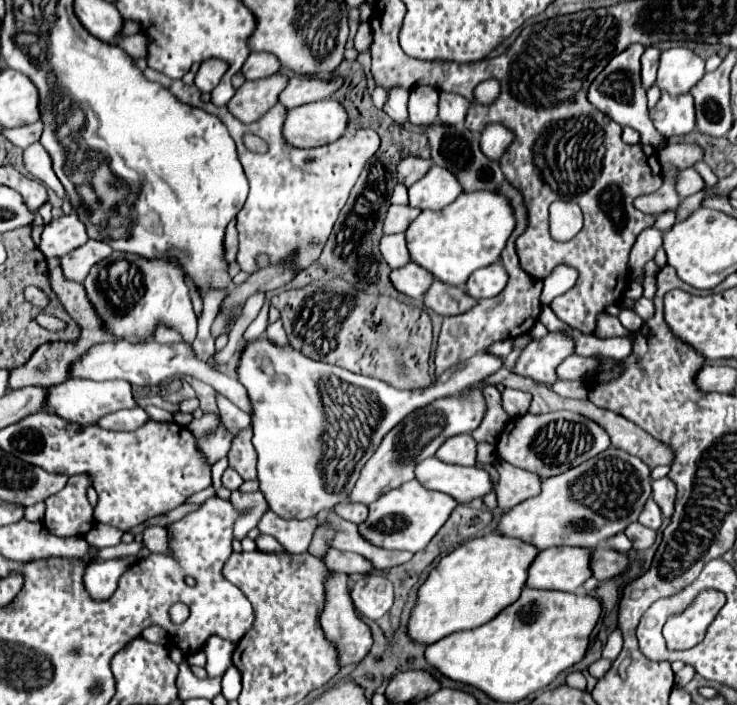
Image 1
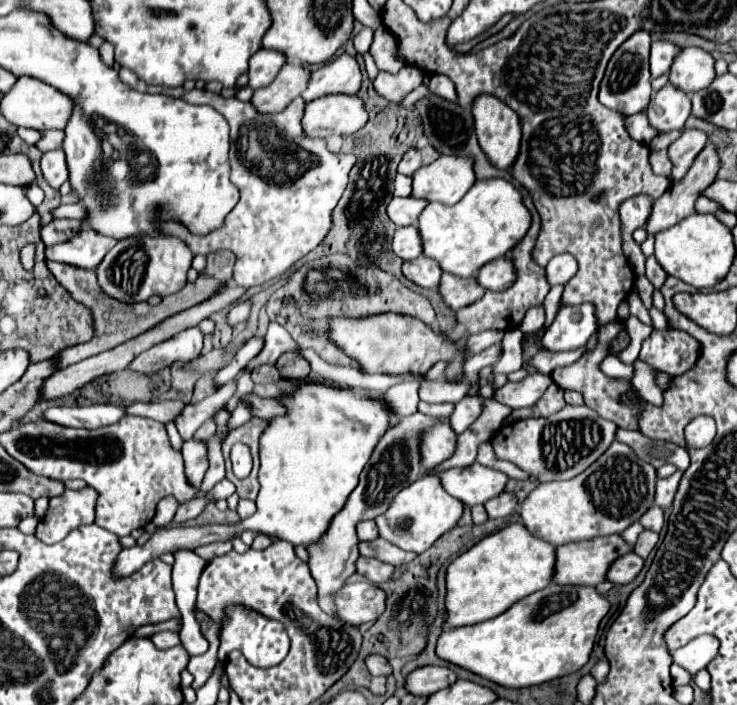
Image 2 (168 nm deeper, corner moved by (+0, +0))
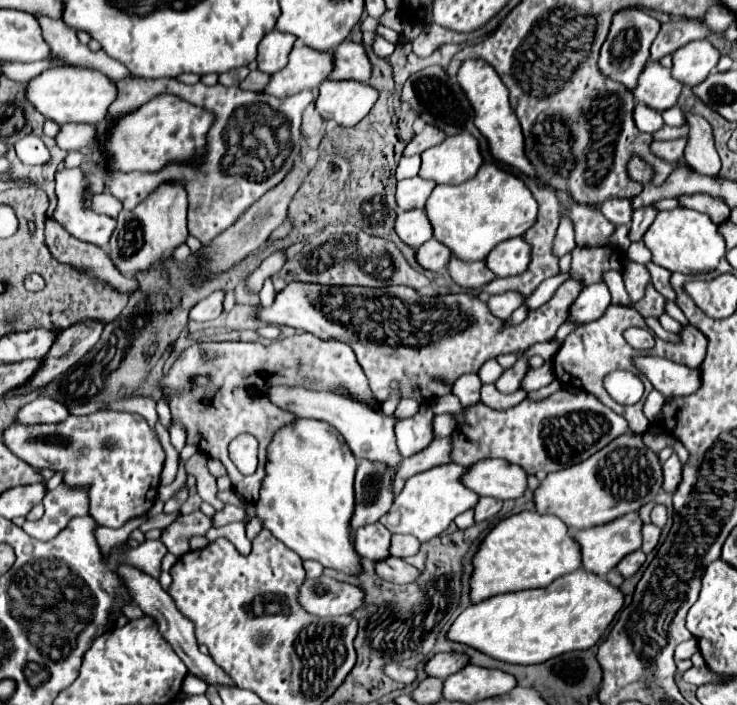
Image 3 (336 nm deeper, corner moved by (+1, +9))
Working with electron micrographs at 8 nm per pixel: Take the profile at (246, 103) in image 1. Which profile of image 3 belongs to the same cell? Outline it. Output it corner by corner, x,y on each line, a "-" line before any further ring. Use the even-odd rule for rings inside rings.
297,44
289,56
289,64
273,74
265,92
277,98
297,94
301,90
315,90
333,70
333,52
317,52
309,46

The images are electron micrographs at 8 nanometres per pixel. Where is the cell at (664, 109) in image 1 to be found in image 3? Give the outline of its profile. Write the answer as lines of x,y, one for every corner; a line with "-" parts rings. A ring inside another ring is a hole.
647,60
639,76
637,88
633,90
633,96
637,98
637,102
643,102
653,110
663,112
675,106
679,92
681,92
681,84
671,76
671,70
663,68
659,62

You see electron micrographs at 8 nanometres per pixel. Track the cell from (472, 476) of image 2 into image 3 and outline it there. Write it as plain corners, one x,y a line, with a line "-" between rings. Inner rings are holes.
489,458
473,464
463,482
479,496
497,500
517,500
527,490
527,474
501,458

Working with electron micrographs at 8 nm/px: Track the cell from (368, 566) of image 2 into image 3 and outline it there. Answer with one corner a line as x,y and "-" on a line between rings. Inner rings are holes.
395,556
377,562
377,572
383,580
395,582
395,584
411,584
413,580
417,580
421,576
421,570
417,570
415,566
407,564
401,558
395,558

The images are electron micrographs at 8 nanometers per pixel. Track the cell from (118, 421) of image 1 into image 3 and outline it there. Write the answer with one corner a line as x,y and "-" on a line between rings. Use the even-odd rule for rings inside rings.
37,398
33,402
29,402
27,406
23,406
17,416
15,422
17,424
55,424
61,422
69,416
67,408
51,398

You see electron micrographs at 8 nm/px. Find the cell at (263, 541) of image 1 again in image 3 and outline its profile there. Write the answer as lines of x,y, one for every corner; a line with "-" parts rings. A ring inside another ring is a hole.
225,504
224,508
216,512
212,517
214,528
242,520
246,520
246,524
248,524
251,518
247,515
244,508
239,508
231,504

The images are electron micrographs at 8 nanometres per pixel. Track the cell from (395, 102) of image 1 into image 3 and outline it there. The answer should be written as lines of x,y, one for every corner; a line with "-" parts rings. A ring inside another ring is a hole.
375,36
375,40
373,40
373,52
375,54
379,54
379,56
383,56
383,58
389,58
391,54
393,54
393,50
395,50
395,44
391,44
391,42
387,42
383,36

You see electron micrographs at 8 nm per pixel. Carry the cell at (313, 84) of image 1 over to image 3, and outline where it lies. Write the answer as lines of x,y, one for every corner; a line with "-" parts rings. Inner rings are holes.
343,42
335,50
335,68
331,72
331,80
357,80
369,82
371,78
371,62
361,44

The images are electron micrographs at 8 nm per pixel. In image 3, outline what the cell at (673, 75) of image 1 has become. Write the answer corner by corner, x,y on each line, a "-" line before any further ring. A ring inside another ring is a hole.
697,40
673,52
673,78
687,86
697,86
719,62
719,50
709,40

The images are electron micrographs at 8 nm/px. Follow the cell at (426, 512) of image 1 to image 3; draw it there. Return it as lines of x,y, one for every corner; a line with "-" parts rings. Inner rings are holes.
451,462
451,464
439,464
437,468
411,476
405,482
405,488
401,490
401,494
395,498
389,514
381,518
381,524
393,534
411,534
421,542
427,542
439,536
441,532
447,530
447,526
453,522
457,514
475,508
479,500
479,496
461,482
465,472
467,472
465,466

